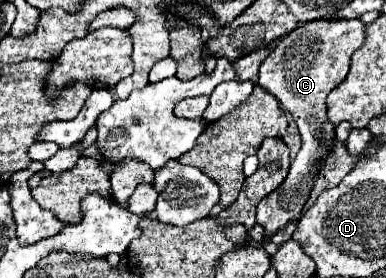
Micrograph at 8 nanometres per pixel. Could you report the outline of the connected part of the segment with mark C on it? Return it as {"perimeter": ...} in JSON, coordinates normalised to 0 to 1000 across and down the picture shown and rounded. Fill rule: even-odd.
{"perimeter":[[[933,68],[886,76],[803,76],[741,126],[720,169],[679,219],[668,263],[668,306],[705,335],[731,385],[741,385],[782,486],[782,529],[751,594],[736,658],[689,701],[663,766],[663,802],[689,831],[720,831],[756,795],[772,795],[782,752],[803,709],[824,629],[824,586],[834,586],[845,543],[870,514],[870,457],[845,428],[845,349],[881,306],[907,248],[907,198],[943,147],[943,83]]]}

